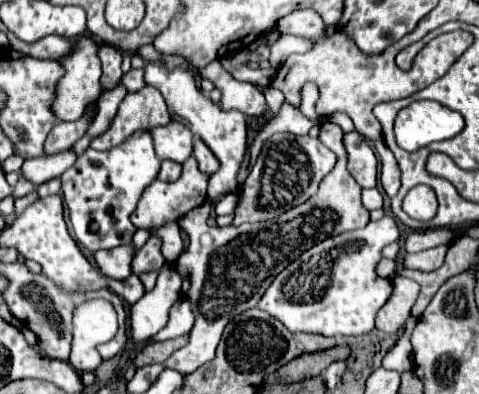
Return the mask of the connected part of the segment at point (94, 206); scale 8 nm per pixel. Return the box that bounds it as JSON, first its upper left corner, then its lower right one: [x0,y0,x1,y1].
[61,132,161,250]

